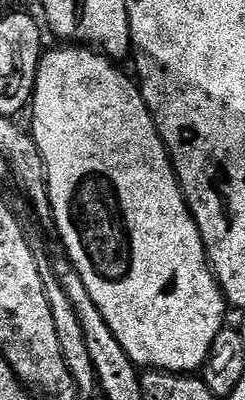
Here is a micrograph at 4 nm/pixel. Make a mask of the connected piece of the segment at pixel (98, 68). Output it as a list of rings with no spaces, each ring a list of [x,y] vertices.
[[[70,43],[58,48],[62,49],[54,49],[51,53],[46,51],[41,54],[32,98],[34,118],[28,121],[28,128],[44,159],[46,178],[50,188],[50,202],[54,208],[56,233],[62,236],[62,241],[66,244],[66,253],[70,256],[71,263],[74,264],[73,272],[82,280],[84,287],[88,287],[88,295],[92,295],[92,303],[96,303],[112,335],[116,335],[120,347],[124,347],[124,351],[134,360],[135,365],[146,371],[197,374],[206,364],[216,335],[220,335],[220,331],[227,324],[228,306],[226,297],[222,294],[222,288],[218,286],[218,280],[215,279],[207,262],[202,236],[196,227],[193,215],[190,214],[190,209],[186,206],[182,188],[178,185],[178,177],[174,173],[174,164],[170,162],[170,153],[162,141],[162,136],[158,134],[154,116],[150,114],[146,100],[142,97],[141,88],[133,76],[125,77],[114,66],[117,64],[111,58],[89,47],[79,47],[77,44]]]

